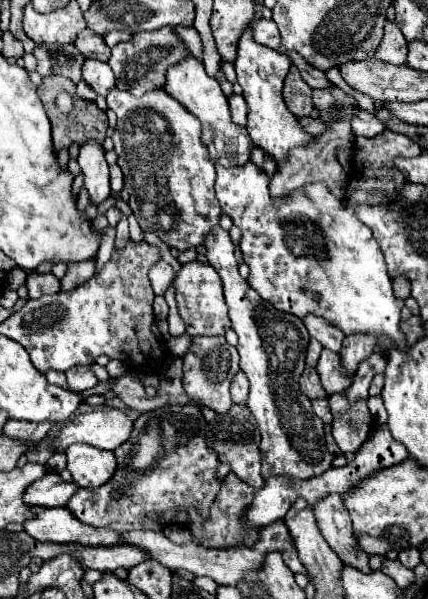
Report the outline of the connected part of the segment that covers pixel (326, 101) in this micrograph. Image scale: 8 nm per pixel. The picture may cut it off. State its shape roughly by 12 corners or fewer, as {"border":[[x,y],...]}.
{"border":[[338,86],[314,90],[326,130],[288,150],[276,168],[272,198],[322,182],[344,198],[336,152],[354,146],[356,100]]}

